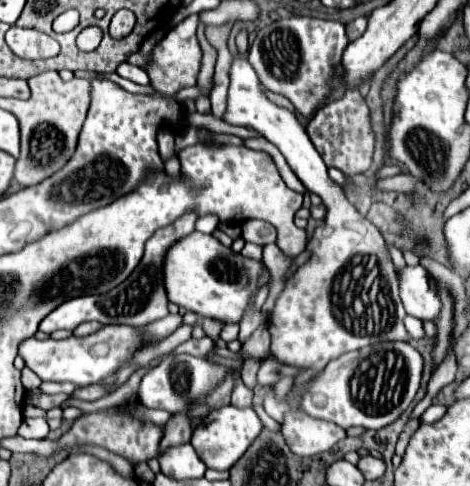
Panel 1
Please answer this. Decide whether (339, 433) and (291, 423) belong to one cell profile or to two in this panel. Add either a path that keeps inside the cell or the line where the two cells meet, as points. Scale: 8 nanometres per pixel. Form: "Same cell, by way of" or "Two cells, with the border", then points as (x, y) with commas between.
Same cell, by way of (315, 436)

